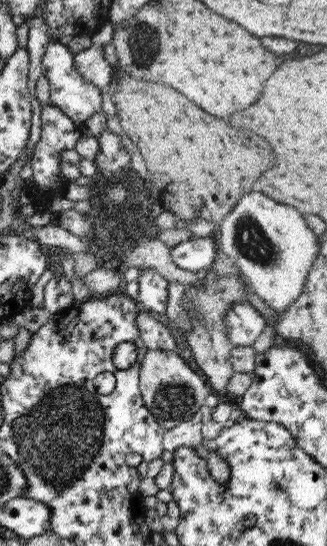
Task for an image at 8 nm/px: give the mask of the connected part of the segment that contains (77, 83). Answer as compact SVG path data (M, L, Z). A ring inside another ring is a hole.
M52 39L43 57L42 70L50 84L49 102L60 107L79 128L82 128L90 115L102 112L101 89L95 84L90 84L75 68L74 55L70 53L67 45Z

